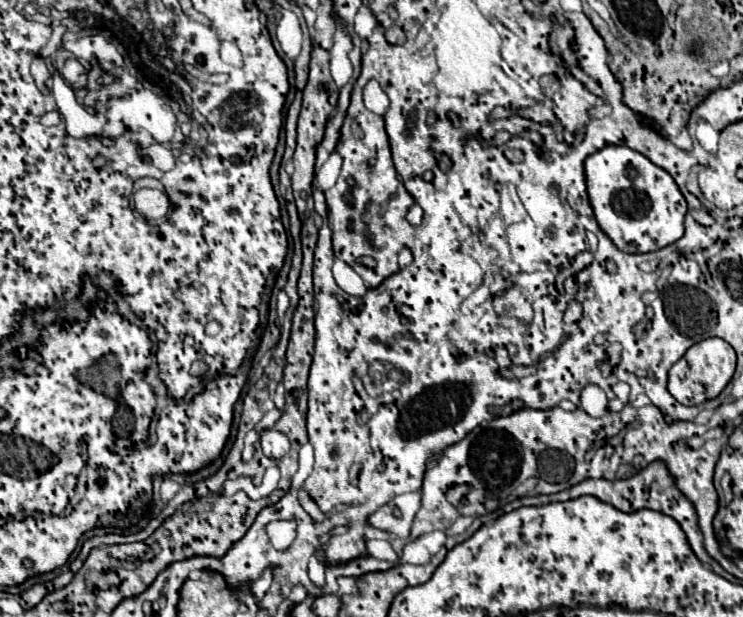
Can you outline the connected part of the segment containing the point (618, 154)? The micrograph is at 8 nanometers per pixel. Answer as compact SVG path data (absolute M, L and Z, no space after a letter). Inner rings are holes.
M606 145L586 159L586 185L596 221L618 249L650 253L684 235L684 195L674 179L642 153L620 145Z

